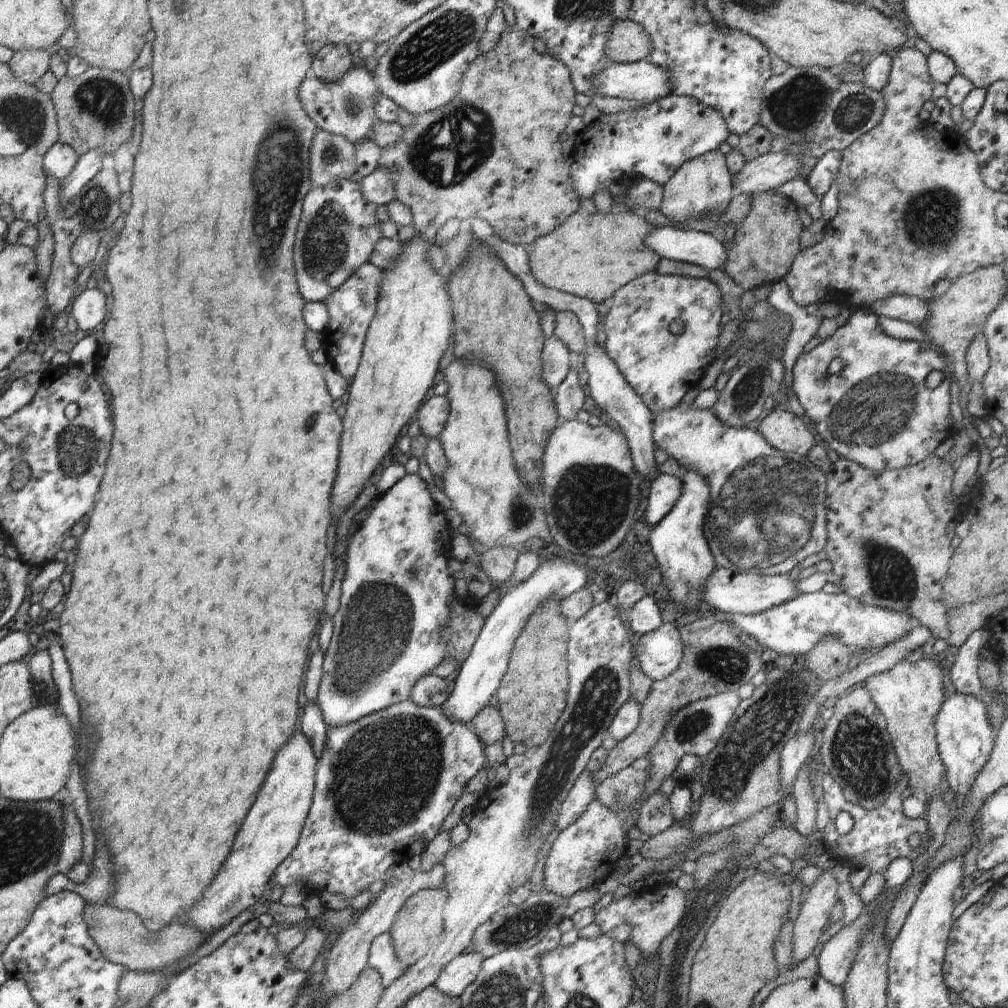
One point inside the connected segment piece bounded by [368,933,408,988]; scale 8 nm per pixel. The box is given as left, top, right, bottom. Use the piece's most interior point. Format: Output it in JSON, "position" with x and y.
{"position":[382,956]}

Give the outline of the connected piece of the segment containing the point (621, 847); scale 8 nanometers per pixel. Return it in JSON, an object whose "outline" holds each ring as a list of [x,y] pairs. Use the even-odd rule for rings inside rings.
{"outline":[[[592,800],[588,810],[567,826],[551,843],[544,866],[544,893],[571,897],[575,892],[594,886],[614,873],[627,848],[627,834],[636,820],[634,812],[610,812],[599,800]]]}

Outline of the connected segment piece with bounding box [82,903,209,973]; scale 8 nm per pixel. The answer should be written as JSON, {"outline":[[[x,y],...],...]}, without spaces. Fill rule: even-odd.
{"outline":[[[85,903],[82,918],[100,954],[105,956],[108,962],[122,965],[128,971],[136,973],[162,970],[172,962],[180,960],[182,956],[198,950],[209,938],[190,924],[182,924],[179,920],[172,921],[158,932],[150,932],[135,912],[120,910],[110,903]]]}

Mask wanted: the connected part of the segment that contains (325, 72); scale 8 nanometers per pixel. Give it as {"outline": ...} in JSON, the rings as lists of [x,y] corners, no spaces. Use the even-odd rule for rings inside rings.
{"outline":[[[330,44],[313,56],[309,75],[327,82],[340,80],[348,68],[352,68],[356,57],[344,44]]]}

